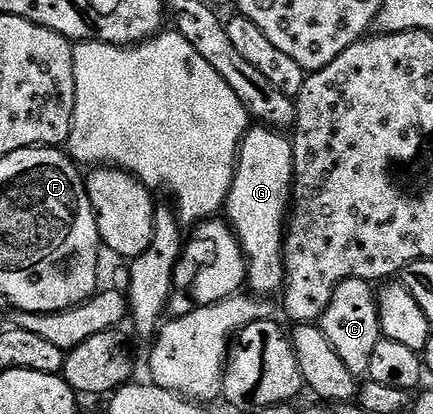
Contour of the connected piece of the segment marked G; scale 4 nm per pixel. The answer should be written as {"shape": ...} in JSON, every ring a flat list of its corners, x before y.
{"shape":[[250,129,241,141,237,170,233,174,231,192,225,201,223,214,245,254,248,263,247,286,254,295,273,296,285,285,285,265,281,252,287,233,287,215,291,210,292,188,292,141,276,130]]}

